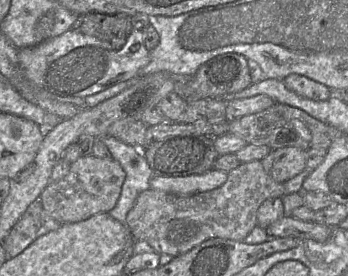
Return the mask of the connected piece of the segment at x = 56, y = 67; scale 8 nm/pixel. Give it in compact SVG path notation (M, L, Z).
M136 23L124 46L114 50L92 36L69 29L60 36L19 49L17 57L26 78L54 99L85 98L137 77L139 71L150 62L150 51L145 47L144 36L144 26Z

